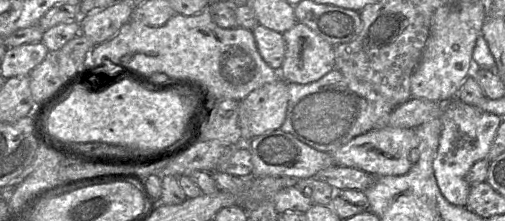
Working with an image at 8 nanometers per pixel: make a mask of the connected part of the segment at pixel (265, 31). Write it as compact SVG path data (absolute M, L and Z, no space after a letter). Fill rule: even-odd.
M261 24L252 29L258 51L264 61L274 70L281 69L286 52L283 34Z

